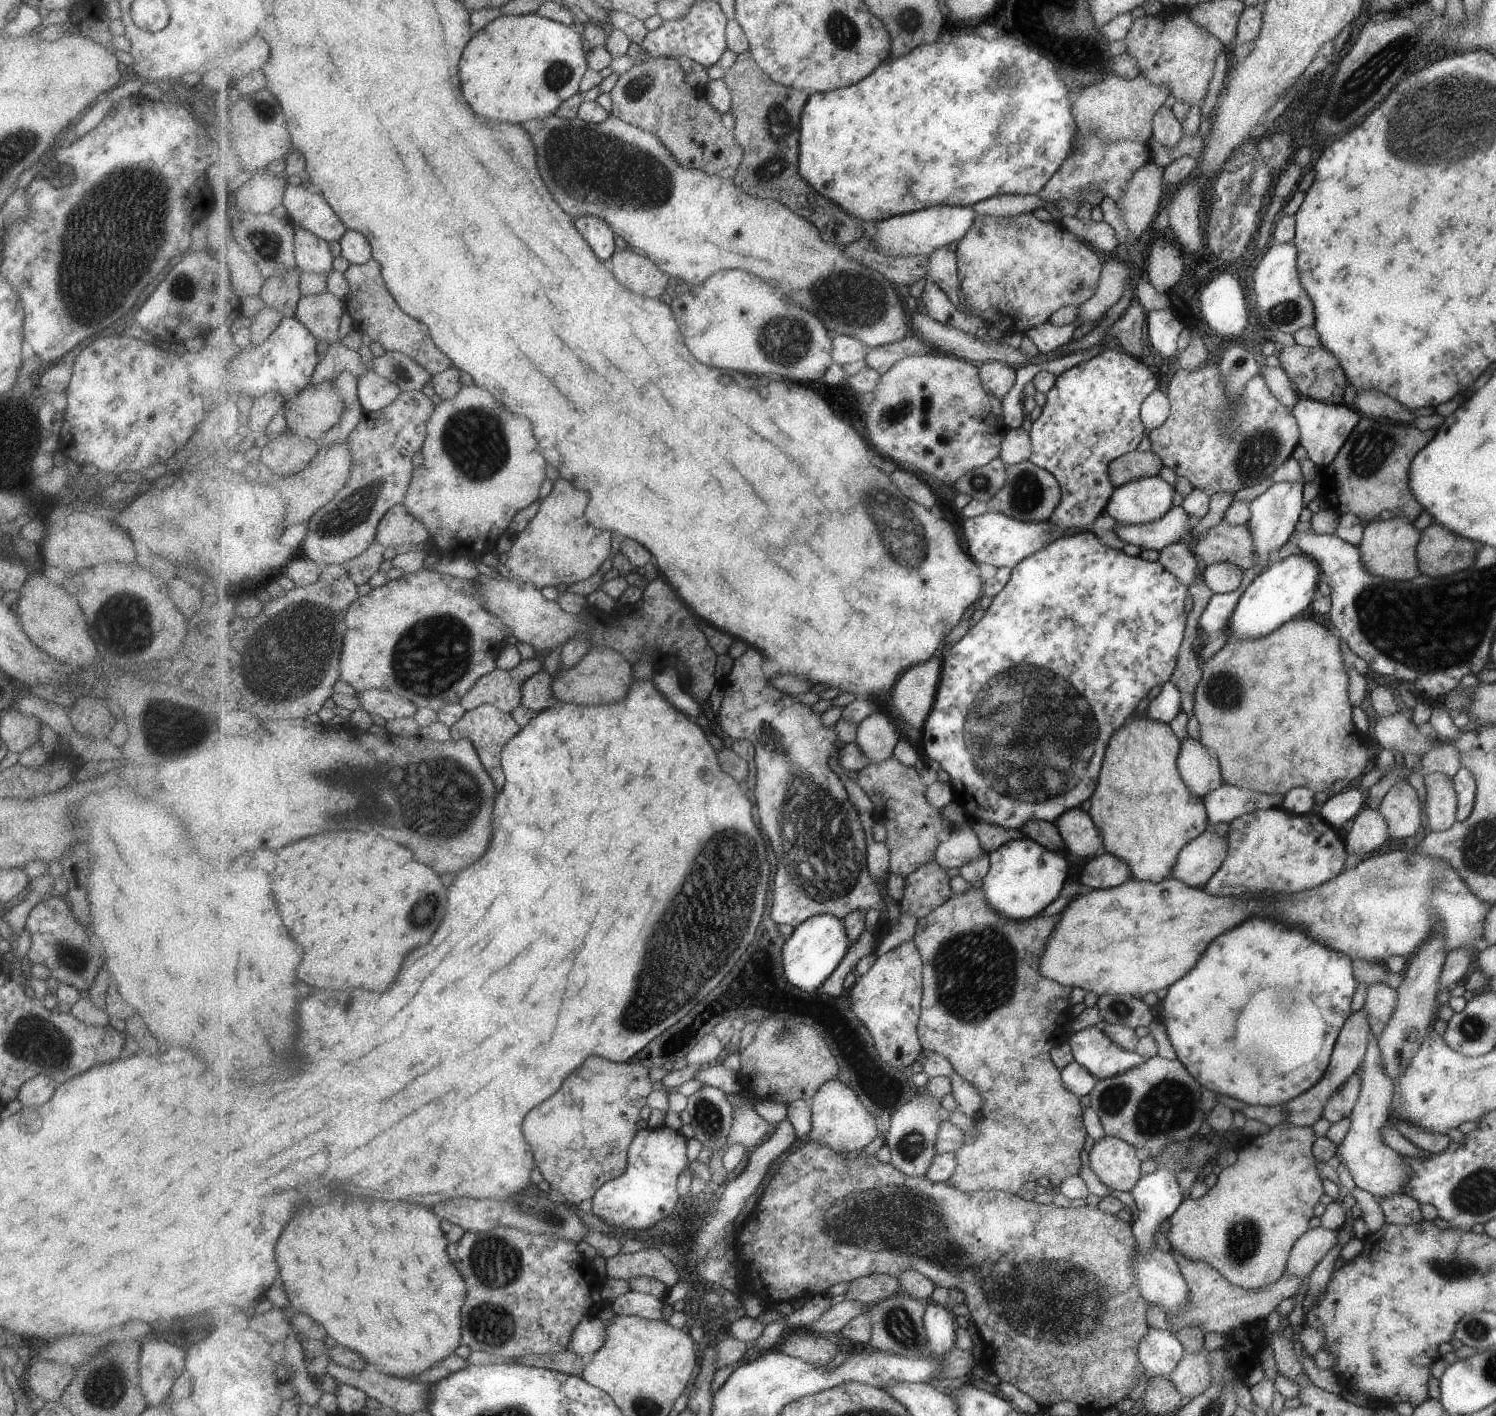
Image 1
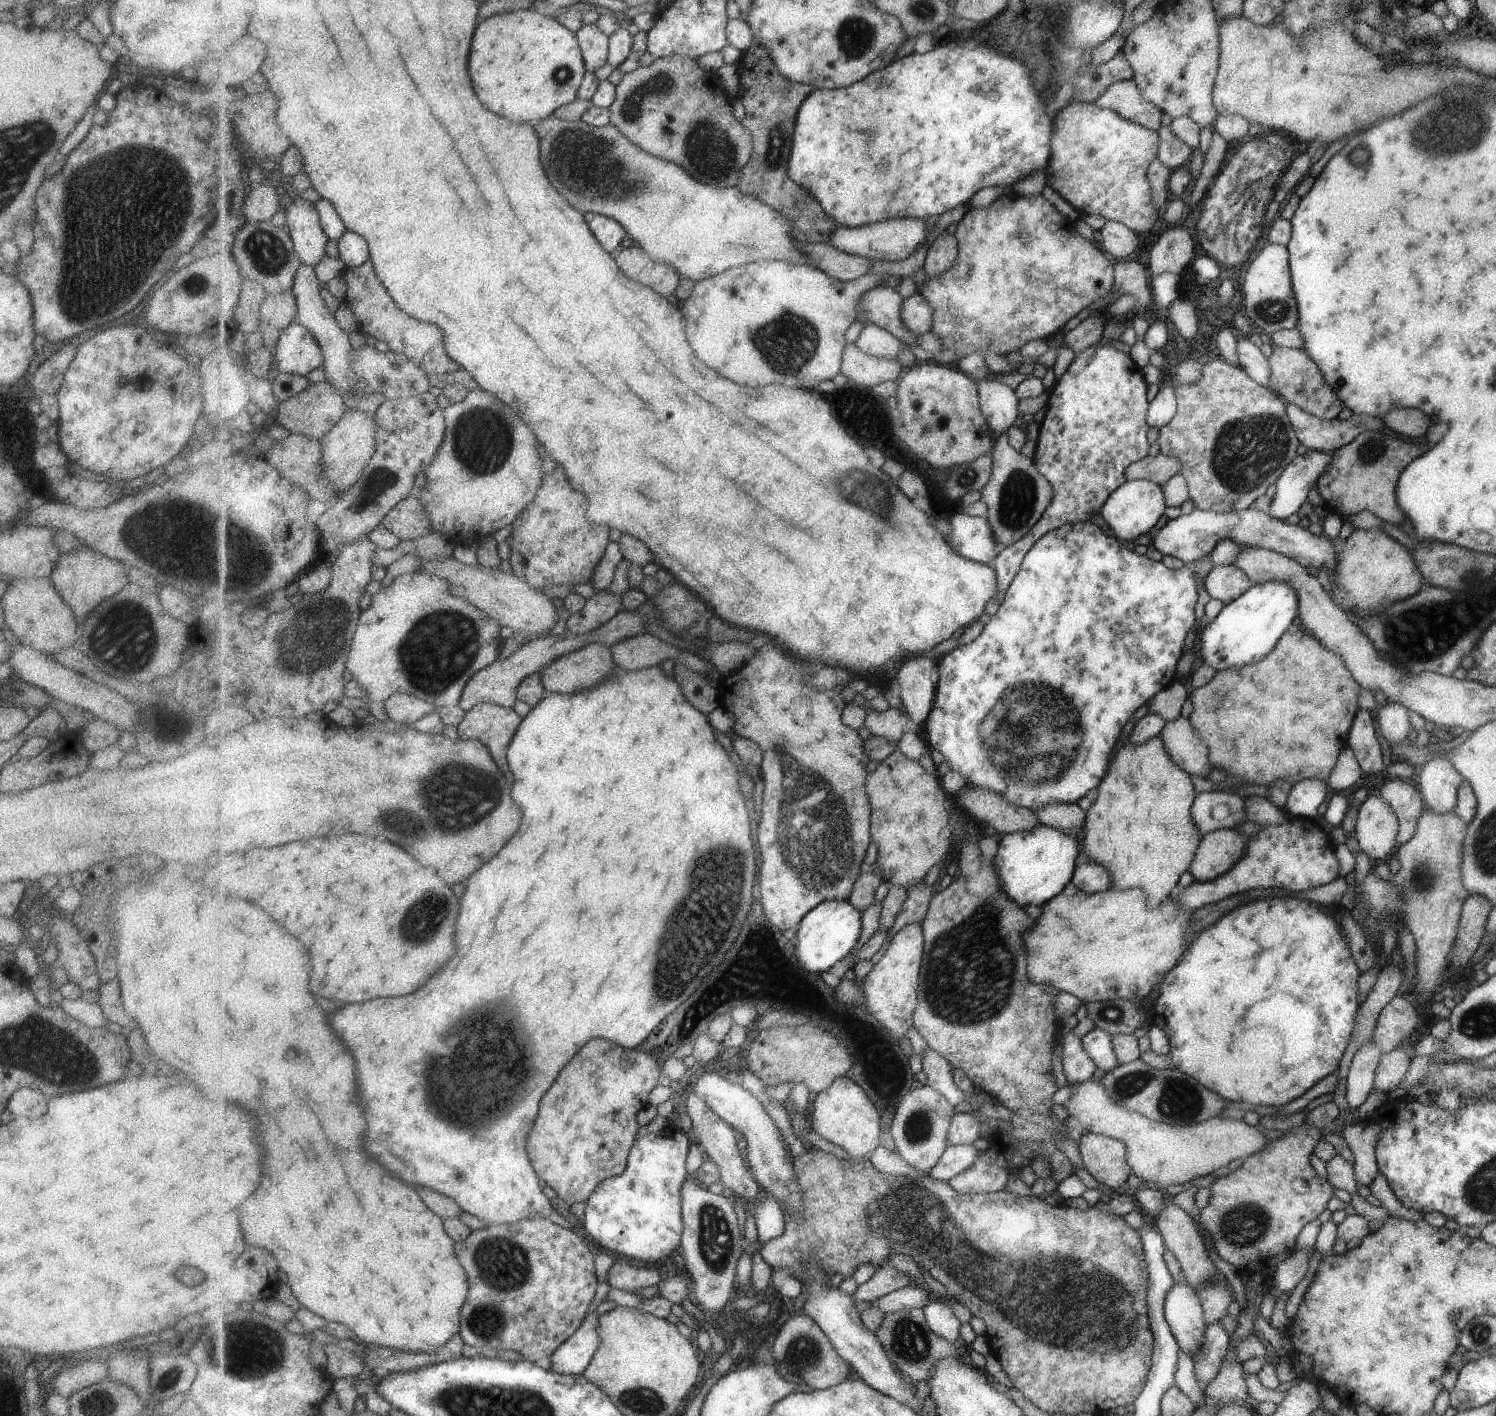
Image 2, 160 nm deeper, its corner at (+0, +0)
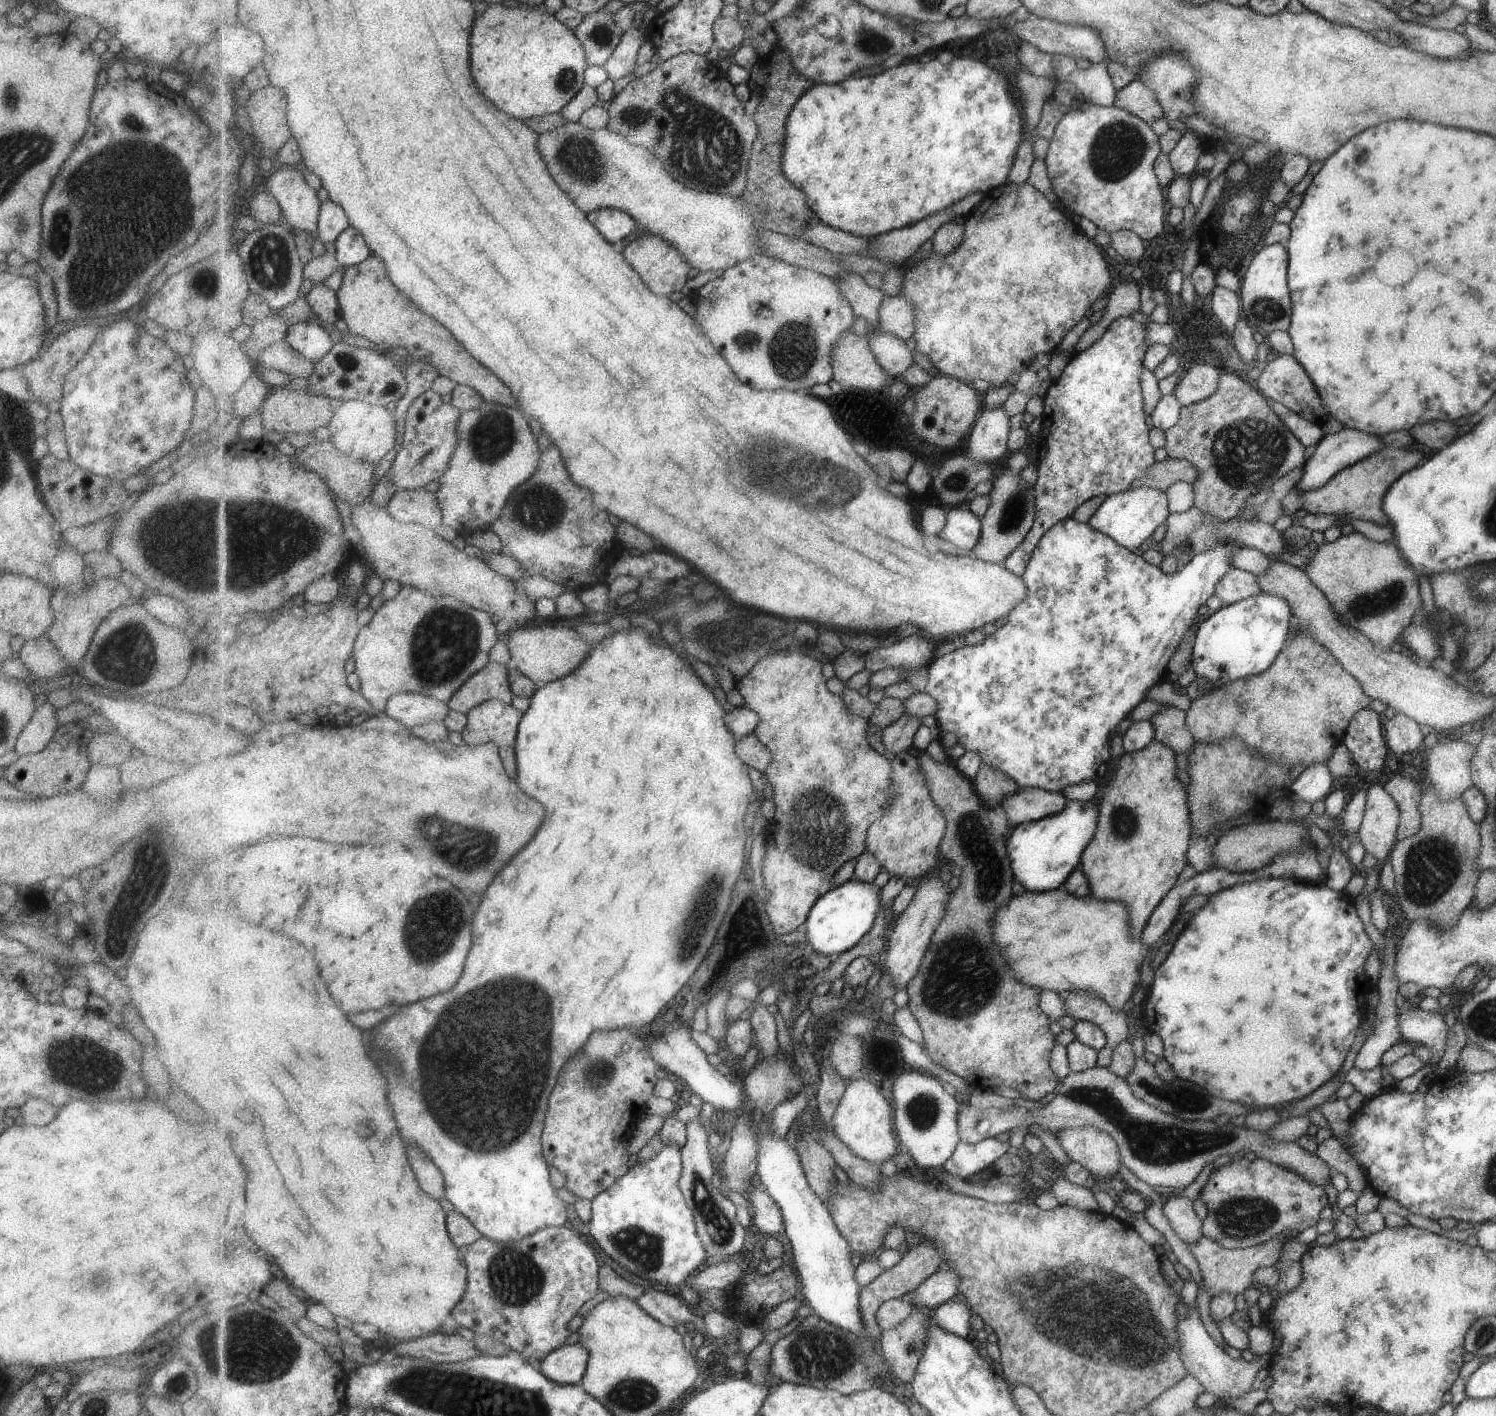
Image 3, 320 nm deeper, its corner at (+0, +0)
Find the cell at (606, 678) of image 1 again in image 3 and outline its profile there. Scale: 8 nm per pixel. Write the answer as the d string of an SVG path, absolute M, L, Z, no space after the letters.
M518 625L516 629L509 631L503 639L506 640L510 649L511 662L514 667L520 669L525 676L529 676L536 683L538 690L573 674L583 664L583 660L589 658L589 654L595 648L580 636L579 630L560 628L559 625L546 628L541 628L541 626L527 628Z

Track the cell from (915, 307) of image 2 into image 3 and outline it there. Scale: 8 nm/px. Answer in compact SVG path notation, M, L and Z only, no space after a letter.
M900 295L889 297L883 302L879 320L881 320L879 327L882 330L903 340L911 340L909 338L914 338L917 332L917 310L913 302Z

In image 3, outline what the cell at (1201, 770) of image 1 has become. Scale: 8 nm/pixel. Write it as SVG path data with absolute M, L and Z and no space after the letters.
M1170 705L1151 716L1154 739L1171 748L1174 755L1187 756L1189 748L1195 744L1195 740L1185 726L1185 716L1186 712Z

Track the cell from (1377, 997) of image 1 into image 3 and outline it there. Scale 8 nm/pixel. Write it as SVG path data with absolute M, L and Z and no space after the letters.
M1399 996L1397 998L1397 1020L1398 1020L1398 1032L1402 1037L1402 1041L1411 1043L1415 1046L1425 1045L1431 1048L1433 1051L1437 1050L1441 1054L1443 1050L1443 1044L1445 1044L1445 1036L1448 1027L1443 1022L1443 1013L1435 1012L1424 1012L1419 1010L1419 1008L1413 1008L1409 1004L1406 998Z

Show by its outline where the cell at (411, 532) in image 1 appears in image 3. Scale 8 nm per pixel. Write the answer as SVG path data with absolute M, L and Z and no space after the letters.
M423 487L401 490L388 501L389 516L399 524L419 524L435 532L443 526L443 516L437 498Z

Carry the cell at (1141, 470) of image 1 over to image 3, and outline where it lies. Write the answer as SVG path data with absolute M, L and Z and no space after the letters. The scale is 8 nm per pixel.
M1167 458L1153 464L1152 468L1149 468L1143 476L1134 479L1130 486L1132 488L1147 486L1165 493L1165 490L1172 484L1181 481L1191 485L1199 476L1199 470L1193 464L1189 464L1187 460Z

